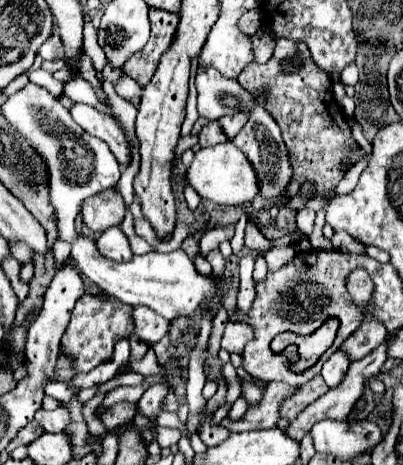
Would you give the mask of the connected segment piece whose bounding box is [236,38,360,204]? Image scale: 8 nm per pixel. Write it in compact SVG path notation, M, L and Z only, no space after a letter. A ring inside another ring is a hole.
M280 38L268 62L248 64L236 80L250 94L264 96L264 108L274 116L282 130L290 166L294 170L284 196L292 198L298 194L298 186L312 182L314 184L312 196L322 204L328 204L334 198L338 182L348 172L344 170L342 160L350 156L354 150L360 150L360 144L354 140L342 110L334 104L336 98L332 94L330 76L312 62L308 46L304 46L302 42L292 44L292 40Z

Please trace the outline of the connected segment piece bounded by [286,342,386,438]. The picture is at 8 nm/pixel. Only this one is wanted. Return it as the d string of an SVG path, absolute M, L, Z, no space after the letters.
M384 342L382 346L378 346L378 348L376 348L372 354L368 354L366 358L352 362L352 366L350 366L346 378L344 378L344 382L340 382L336 388L330 388L324 396L320 396L316 402L312 402L312 404L300 414L300 418L296 418L296 422L290 422L290 426L286 428L288 434L292 434L292 436L296 436L296 438L302 438L302 436L304 436L316 422L320 422L320 420L346 420L348 414L350 414L350 410L352 410L352 406L354 406L354 402L362 396L366 380L370 380L372 376L376 376L376 374L380 372L380 368L384 366L384 362L386 362L386 342Z

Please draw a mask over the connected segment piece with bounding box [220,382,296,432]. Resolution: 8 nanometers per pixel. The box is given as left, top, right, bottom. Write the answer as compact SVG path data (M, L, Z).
M268 382L262 400L254 406L248 406L248 412L240 420L232 420L228 416L222 418L220 426L228 428L230 432L246 432L246 430L262 430L262 428L274 428L278 422L278 406L280 398L288 394L288 390L296 390L284 382Z

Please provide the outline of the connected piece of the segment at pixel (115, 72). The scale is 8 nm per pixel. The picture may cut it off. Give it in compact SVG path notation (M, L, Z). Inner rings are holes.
M106 60L106 66L104 66L104 70L102 70L102 80L108 80L112 86L116 86L116 82L120 80L120 78L124 78L126 74L124 74L124 68L114 68L112 64L110 64L110 60Z

